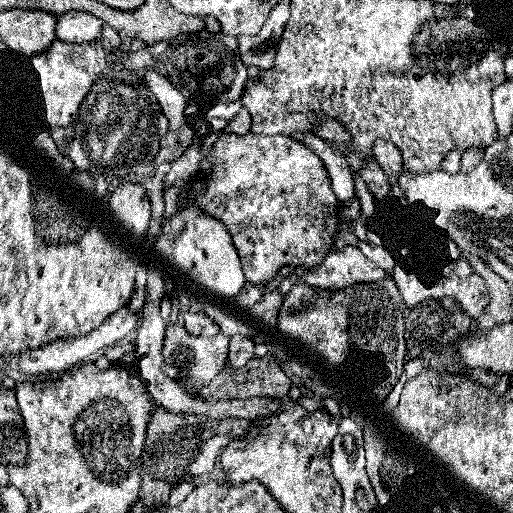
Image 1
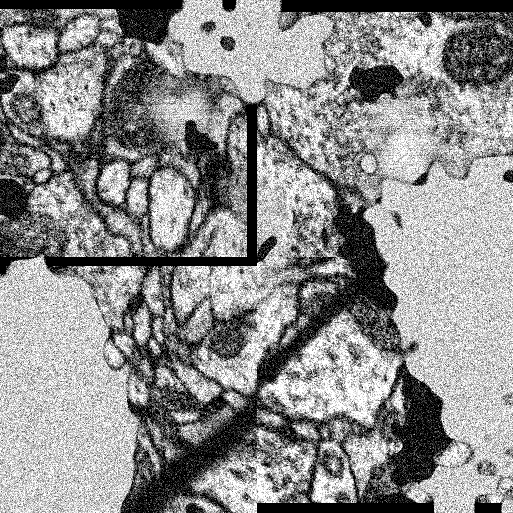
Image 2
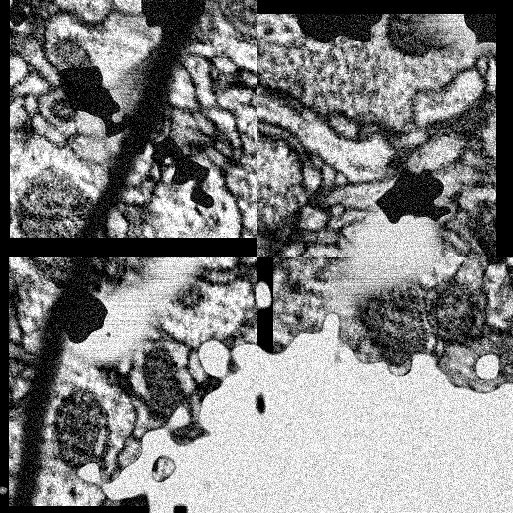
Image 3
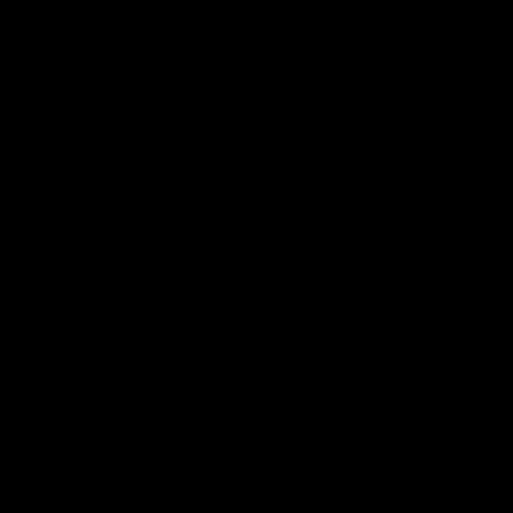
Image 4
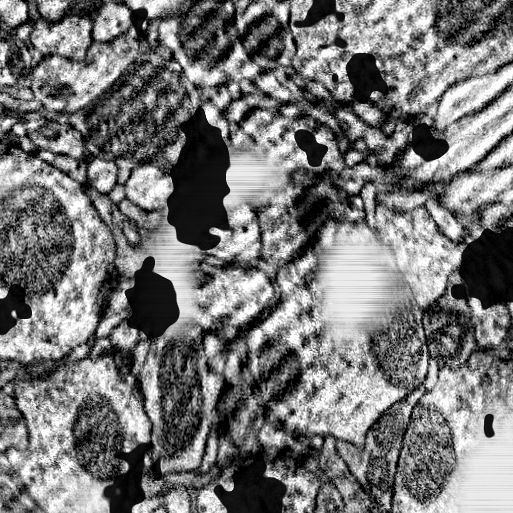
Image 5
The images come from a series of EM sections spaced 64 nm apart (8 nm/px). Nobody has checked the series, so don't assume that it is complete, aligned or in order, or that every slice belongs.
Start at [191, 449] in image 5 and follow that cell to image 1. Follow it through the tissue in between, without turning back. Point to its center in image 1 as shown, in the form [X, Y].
[206, 356]

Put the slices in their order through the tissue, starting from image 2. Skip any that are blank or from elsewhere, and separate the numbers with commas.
2, 1, 3, 5

